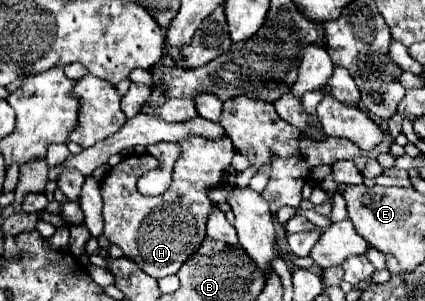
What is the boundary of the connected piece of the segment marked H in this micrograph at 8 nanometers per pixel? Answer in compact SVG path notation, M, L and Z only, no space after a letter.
M192 135L178 141L178 145L180 157L172 169L172 185L158 197L144 197L136 189L136 175L144 175L146 171L158 167L158 161L148 153L124 157L100 181L104 201L104 235L154 279L176 275L184 259L188 259L188 255L192 255L192 251L196 251L196 247L200 247L204 241L204 223L208 219L208 211L216 207L216 203L212 203L206 193L220 185L222 171L230 165L236 153L228 135L220 139Z

